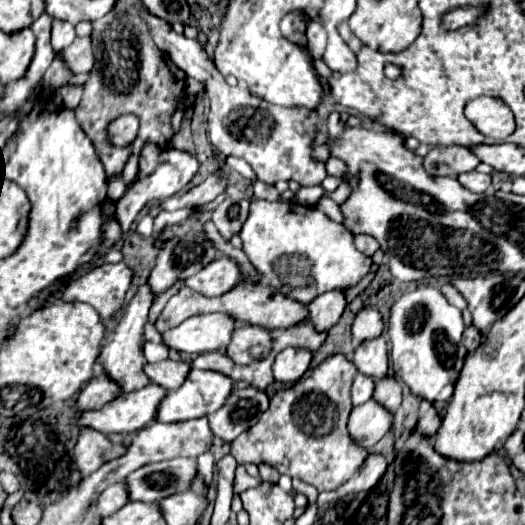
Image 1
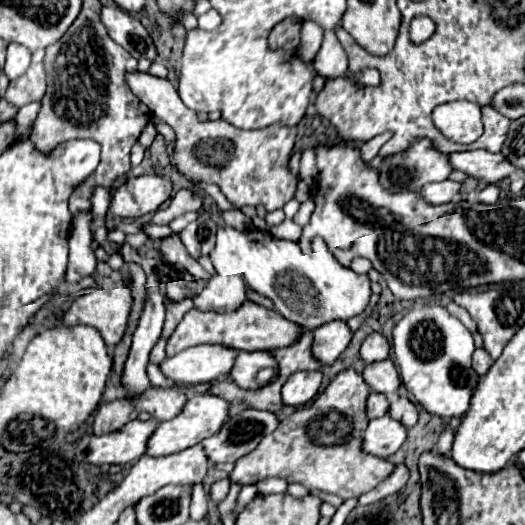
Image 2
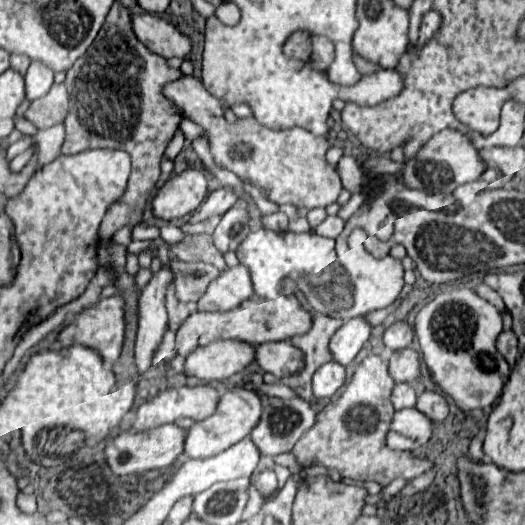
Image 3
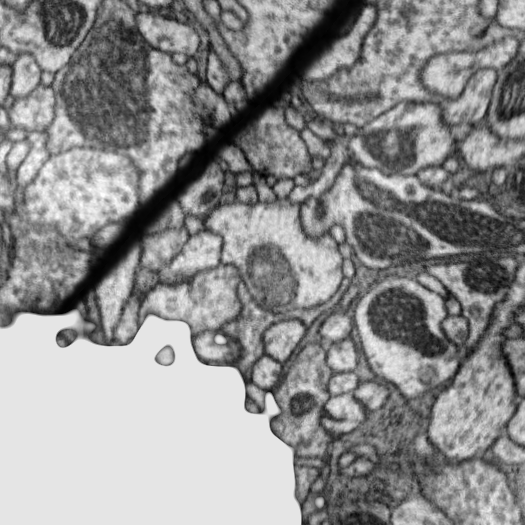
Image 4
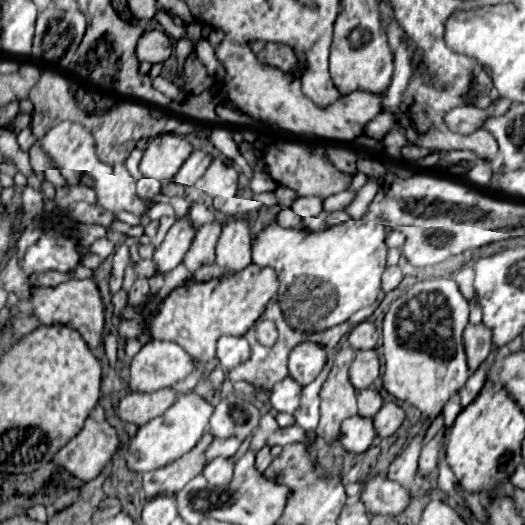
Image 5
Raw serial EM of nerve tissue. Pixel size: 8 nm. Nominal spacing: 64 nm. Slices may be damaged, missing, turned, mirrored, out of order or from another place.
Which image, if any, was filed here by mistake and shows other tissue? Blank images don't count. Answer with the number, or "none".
none

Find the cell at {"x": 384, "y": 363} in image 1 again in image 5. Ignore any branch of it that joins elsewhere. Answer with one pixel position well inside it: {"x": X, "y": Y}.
{"x": 366, "y": 369}

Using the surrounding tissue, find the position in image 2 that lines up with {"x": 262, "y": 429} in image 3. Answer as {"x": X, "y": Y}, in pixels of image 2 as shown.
{"x": 219, "y": 436}

